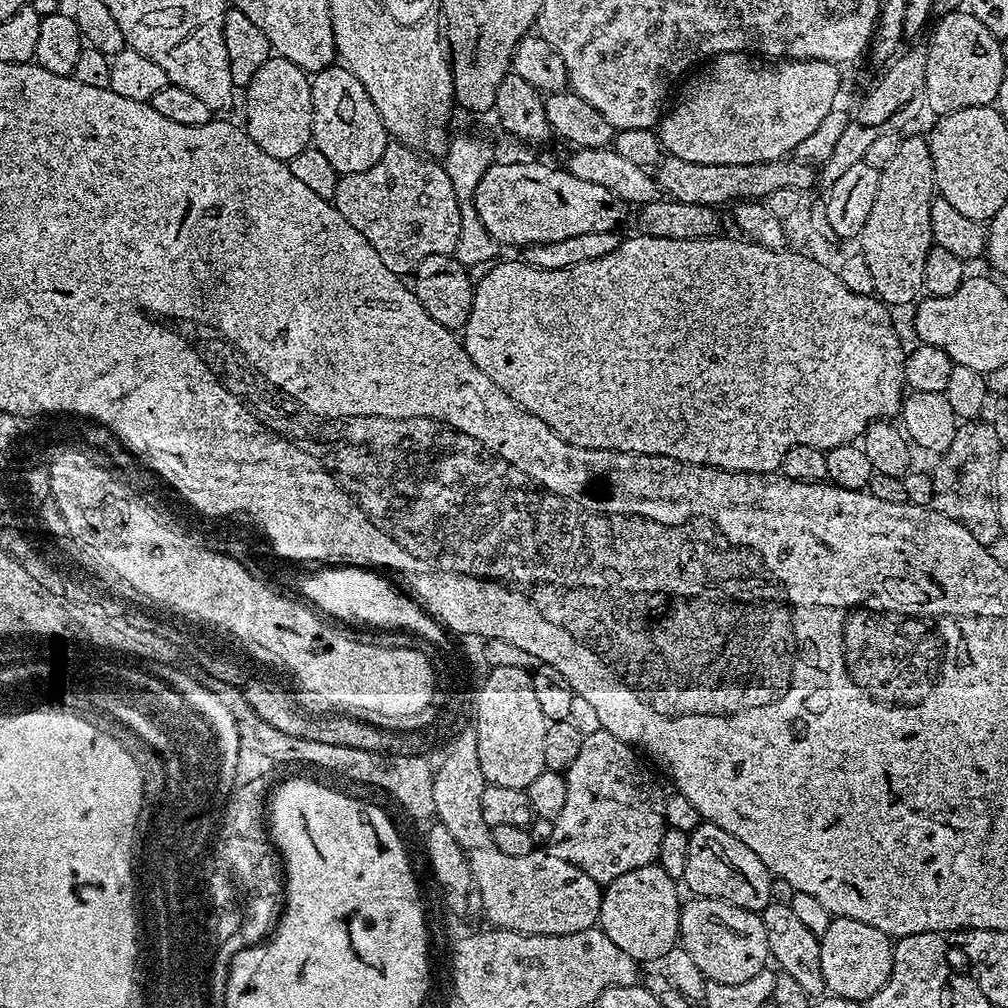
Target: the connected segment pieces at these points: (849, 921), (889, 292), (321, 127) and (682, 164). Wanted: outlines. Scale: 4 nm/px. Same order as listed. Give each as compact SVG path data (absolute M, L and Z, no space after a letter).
M838 916L830 922L830 926L826 926L826 934L819 938L822 978L825 989L831 995L866 1002L878 994L882 986L886 986L892 973L893 941L882 934L882 930L874 930L874 926L866 926L866 922L858 922L854 918Z
M905 135L898 146L898 154L894 154L894 162L880 169L880 189L874 197L870 218L866 218L866 226L862 226L858 237L858 252L864 256L870 266L870 274L874 277L874 293L889 306L911 305L924 292L922 270L926 267L926 254L930 254L934 247L930 230L930 206L935 192L934 162L930 158L927 139L923 135Z
M329 66L311 77L312 81L312 105L314 106L314 122L312 123L312 144L334 166L338 174L346 172L361 172L370 170L378 158L386 150L390 137L378 110L374 110L374 102L370 102L370 94L366 94L366 86L350 74L350 70L343 66Z
M665 155L656 165L654 175L665 197L708 207L723 206L727 200L760 202L766 194L774 194L774 190L787 188L804 194L818 180L817 169L811 163L797 158L781 158L761 164L699 164L686 162L686 158Z

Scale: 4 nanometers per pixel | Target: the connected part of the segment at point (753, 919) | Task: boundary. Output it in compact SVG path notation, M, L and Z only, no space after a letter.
M705 896L688 898L681 903L678 944L694 958L694 966L702 970L708 982L746 982L770 964L763 915Z

